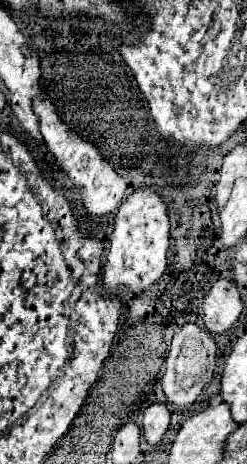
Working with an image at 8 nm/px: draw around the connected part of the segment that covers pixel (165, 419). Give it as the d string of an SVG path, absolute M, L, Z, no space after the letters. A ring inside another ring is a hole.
M155 403L149 409L145 409L141 429L143 429L143 435L149 445L157 447L163 441L163 435L169 429L169 421L171 421L169 409L163 403Z

